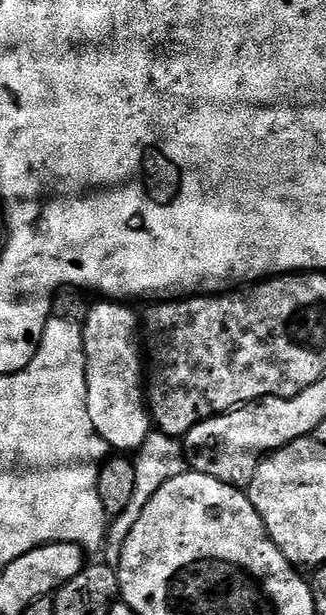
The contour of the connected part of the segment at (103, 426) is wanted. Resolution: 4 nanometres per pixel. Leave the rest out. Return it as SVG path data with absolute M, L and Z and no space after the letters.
M115 300L98 302L92 305L83 323L87 411L94 430L108 447L129 454L139 450L153 428L150 411L145 407L143 360L140 349L138 352L135 346L139 318L130 305Z

